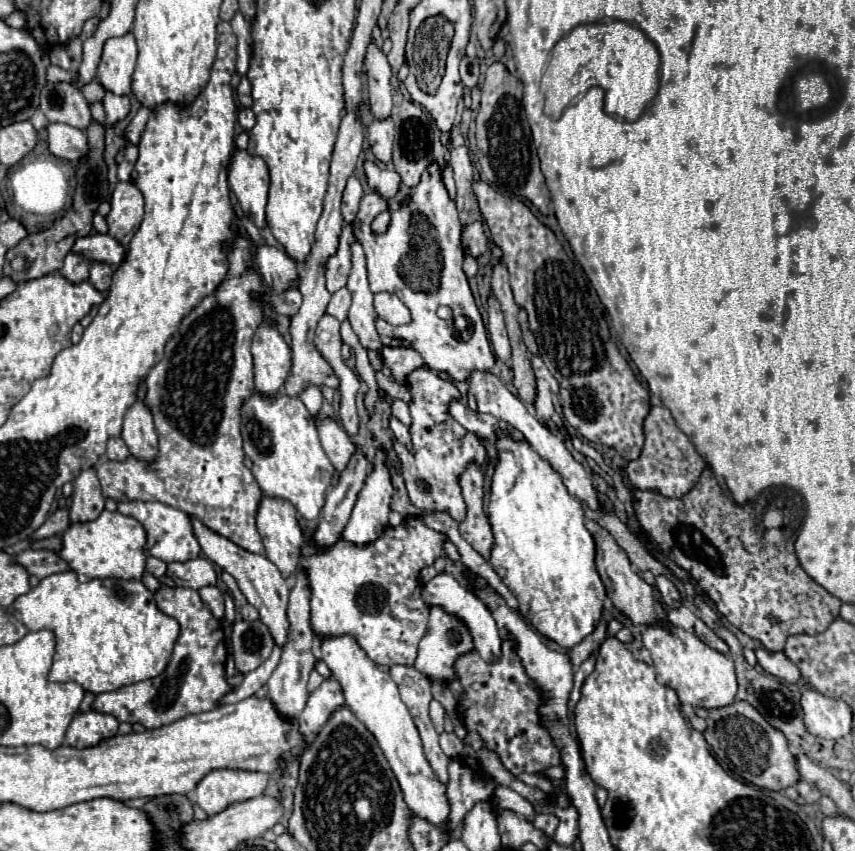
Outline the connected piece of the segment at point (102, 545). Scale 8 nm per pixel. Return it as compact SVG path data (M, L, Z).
M103 511L95 521L83 525L71 525L63 533L63 549L59 557L63 557L71 569L77 573L79 581L93 579L125 579L125 581L141 581L145 573L147 555L143 551L147 541L147 533L143 525L121 513Z

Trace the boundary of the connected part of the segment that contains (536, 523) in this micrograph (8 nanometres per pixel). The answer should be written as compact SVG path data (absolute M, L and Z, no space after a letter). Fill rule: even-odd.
M501 431L497 447L499 463L495 467L489 501L489 523L495 535L491 565L511 589L511 593L519 599L519 611L531 619L531 623L543 635L561 647L571 649L595 631L601 619L603 601L607 597L605 585L595 567L595 543L591 533L585 529L583 507L567 493L559 475L531 449L529 443L513 441Z

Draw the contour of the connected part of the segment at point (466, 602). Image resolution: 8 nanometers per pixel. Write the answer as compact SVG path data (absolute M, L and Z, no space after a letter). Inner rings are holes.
M439 573L437 577L433 577L425 587L423 587L423 601L429 605L429 607L443 607L445 613L461 619L469 631L471 631L471 637L473 637L473 643L475 643L475 649L481 653L483 659L487 659L489 663L495 661L499 657L499 651L501 651L501 637L499 637L499 629L495 625L495 619L493 619L493 613L489 611L489 607L467 587L463 587L457 577L453 577L451 573Z

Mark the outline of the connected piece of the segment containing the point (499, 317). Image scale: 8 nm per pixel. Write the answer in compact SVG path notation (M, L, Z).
M491 295L489 301L489 325L487 325L487 331L489 331L489 339L491 339L491 345L493 345L493 351L495 355L501 359L501 361L507 361L511 357L511 347L509 347L509 339L507 339L507 331L505 331L505 323L503 323L503 313L501 313L501 307L499 307L499 301Z

